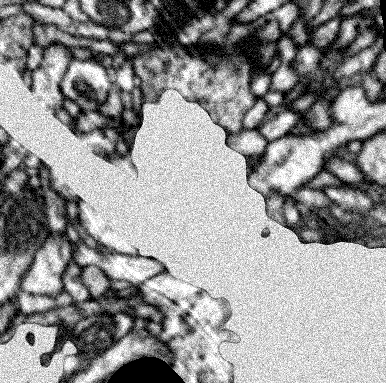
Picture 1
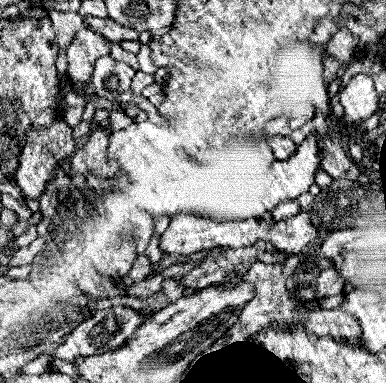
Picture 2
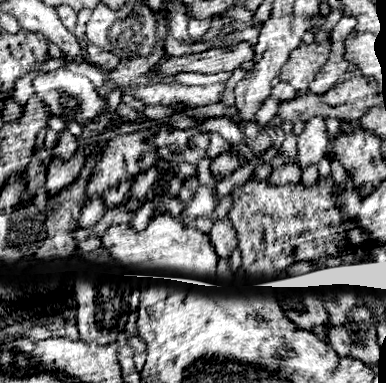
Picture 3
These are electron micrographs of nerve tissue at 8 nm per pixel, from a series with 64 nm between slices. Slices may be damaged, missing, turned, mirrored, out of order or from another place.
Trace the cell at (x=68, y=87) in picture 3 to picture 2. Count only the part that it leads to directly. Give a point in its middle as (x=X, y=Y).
(x=112, y=78)

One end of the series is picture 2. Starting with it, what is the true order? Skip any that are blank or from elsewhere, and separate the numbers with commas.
2, 1, 3

